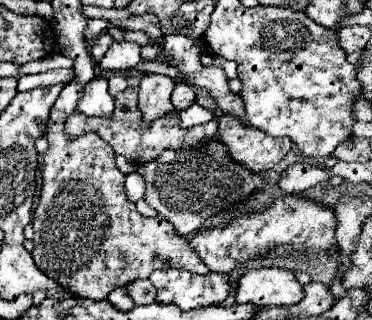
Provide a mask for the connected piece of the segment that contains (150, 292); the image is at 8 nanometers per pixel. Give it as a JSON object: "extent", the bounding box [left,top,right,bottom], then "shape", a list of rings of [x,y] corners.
{"extent":[126,280,156,304],"shape":[[[134,280],[132,284],[126,286],[126,290],[128,290],[128,294],[132,296],[132,300],[136,304],[152,304],[152,302],[156,302],[154,300],[154,288],[152,288],[152,284],[148,280]]]}

